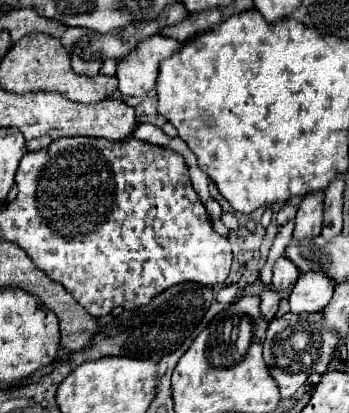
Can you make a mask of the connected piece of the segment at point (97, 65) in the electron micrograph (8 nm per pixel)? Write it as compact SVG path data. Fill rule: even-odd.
M81 43L71 49L71 63L79 75L87 75L87 77L99 75L99 69L101 69L101 61L85 61L81 57Z

